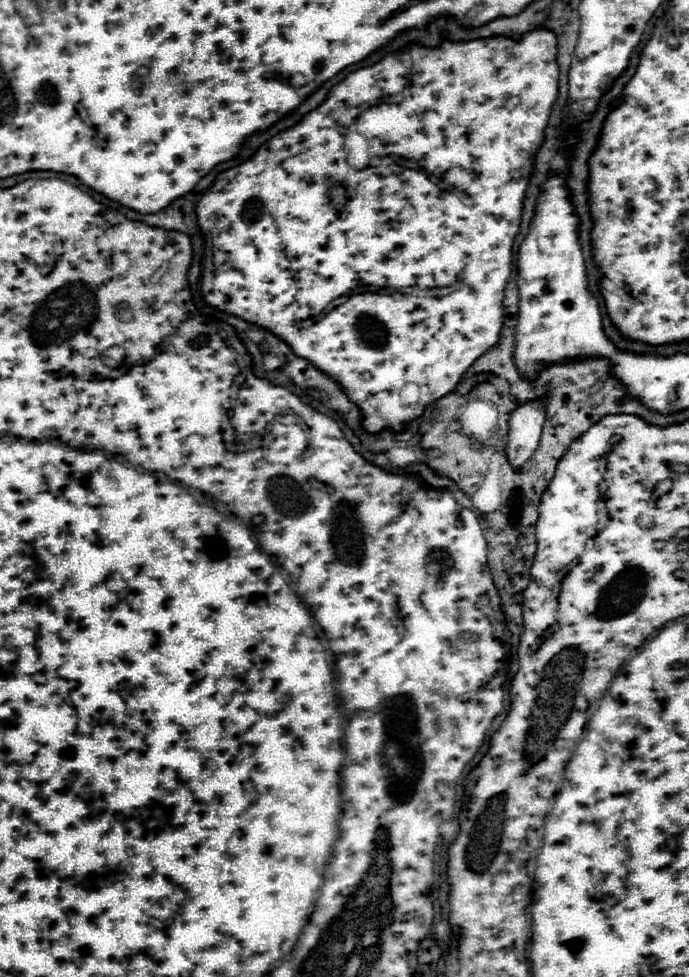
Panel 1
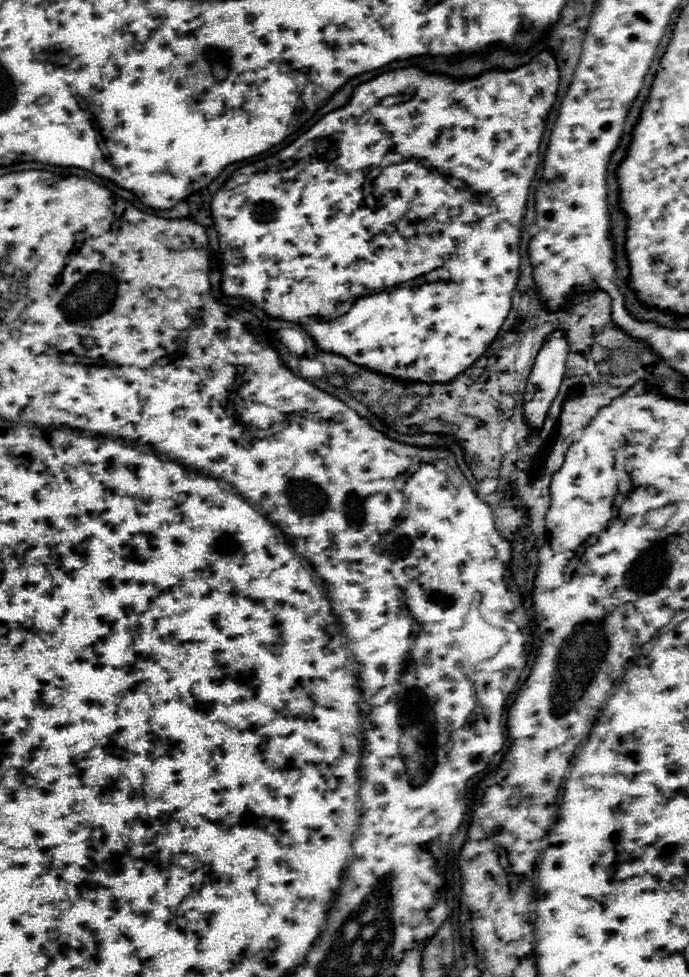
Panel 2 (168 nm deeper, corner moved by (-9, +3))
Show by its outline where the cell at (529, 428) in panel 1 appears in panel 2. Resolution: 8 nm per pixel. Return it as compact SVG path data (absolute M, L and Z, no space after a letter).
M556 331L546 339L544 347L540 349L540 353L534 361L532 373L528 377L526 393L524 393L524 419L526 419L526 425L530 427L530 431L540 431L546 421L548 409L550 409L554 397L558 395L558 389L560 389L564 373L566 373L566 355L568 355L568 343L566 343L564 335L560 331Z

